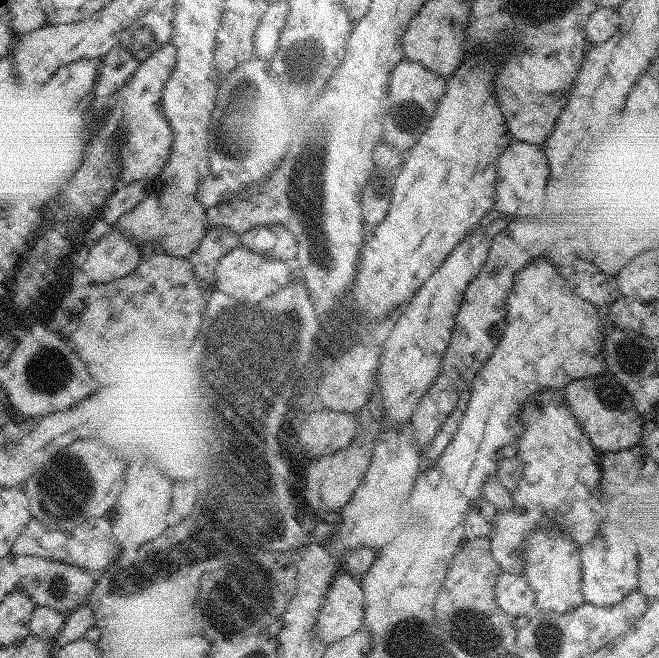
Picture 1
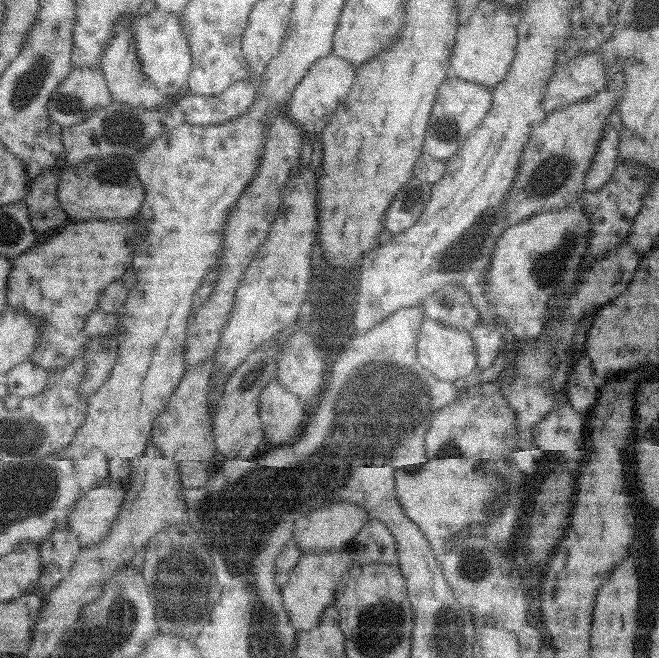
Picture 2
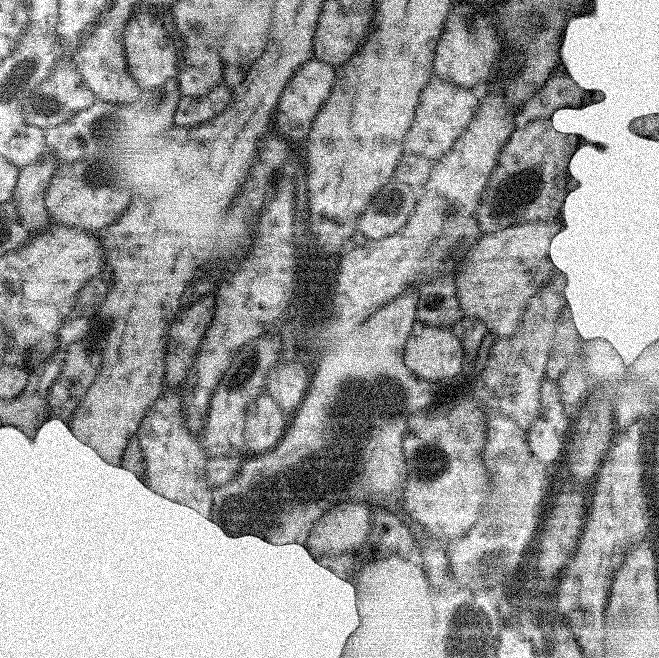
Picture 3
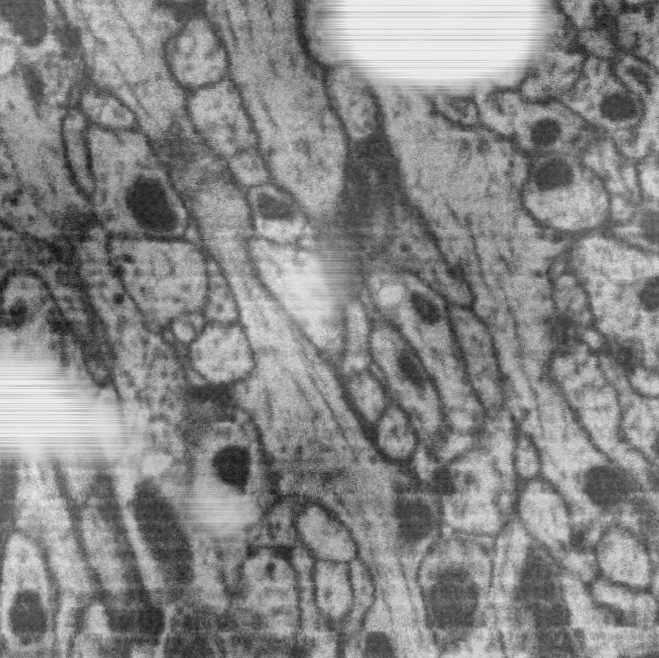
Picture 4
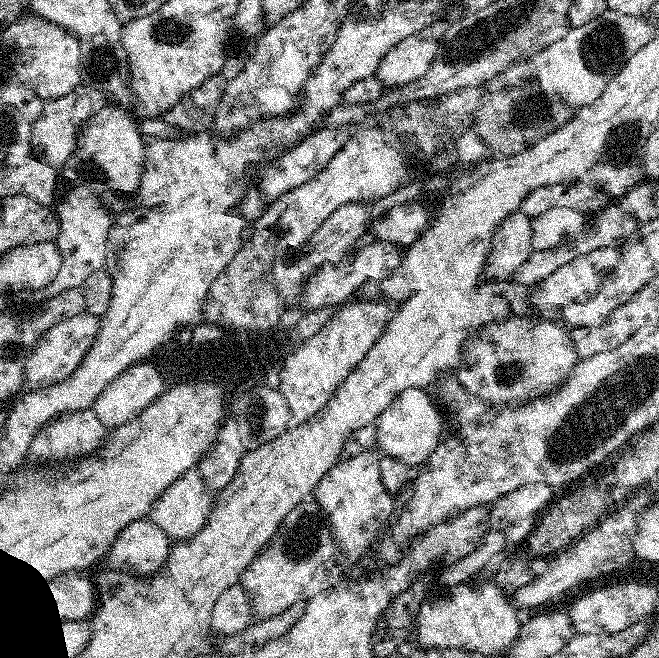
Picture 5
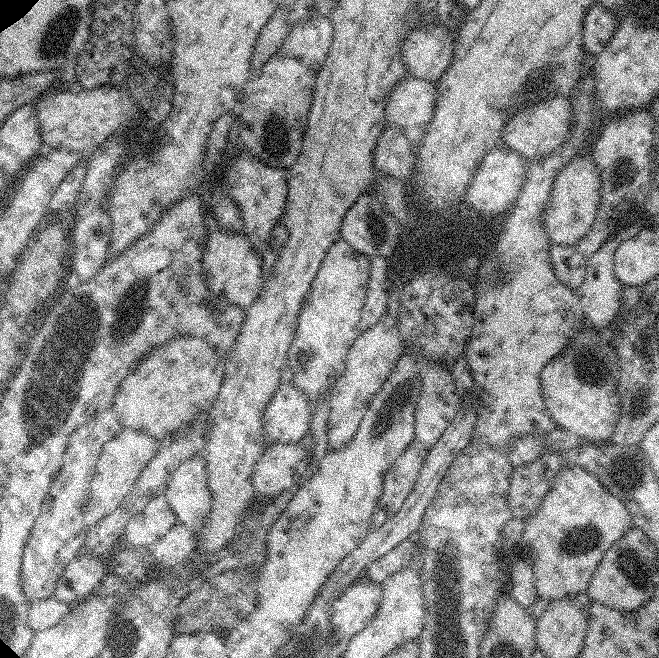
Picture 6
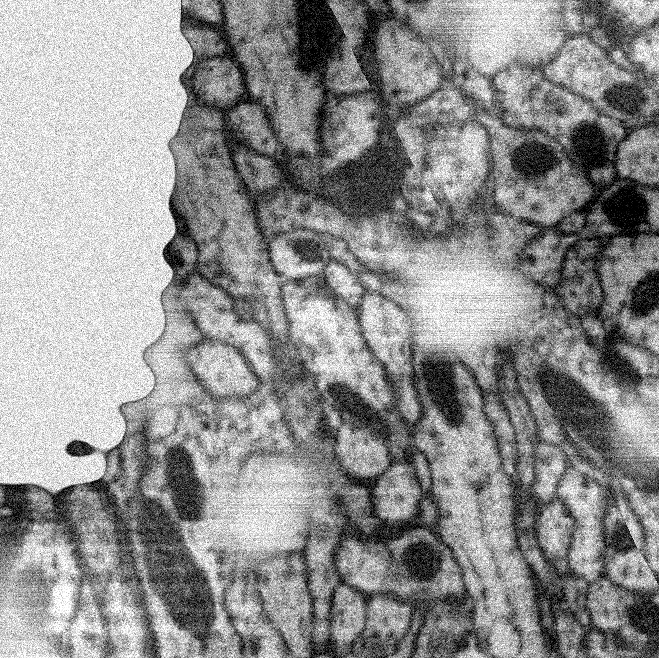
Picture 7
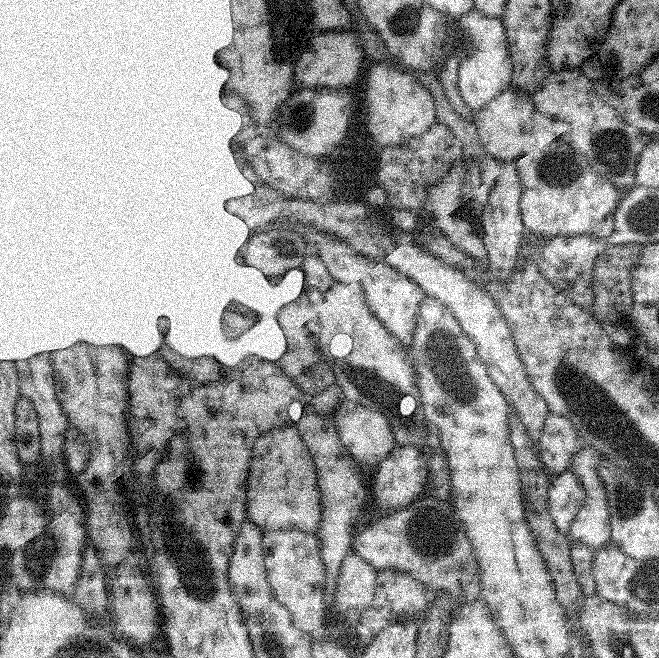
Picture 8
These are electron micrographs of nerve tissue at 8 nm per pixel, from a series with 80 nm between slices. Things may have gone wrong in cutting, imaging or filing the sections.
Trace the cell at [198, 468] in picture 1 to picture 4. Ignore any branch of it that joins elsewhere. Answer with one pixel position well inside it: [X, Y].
[318, 531]

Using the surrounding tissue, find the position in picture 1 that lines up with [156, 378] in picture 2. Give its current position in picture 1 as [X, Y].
[425, 500]

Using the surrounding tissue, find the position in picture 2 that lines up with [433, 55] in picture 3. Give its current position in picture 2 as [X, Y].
[450, 55]

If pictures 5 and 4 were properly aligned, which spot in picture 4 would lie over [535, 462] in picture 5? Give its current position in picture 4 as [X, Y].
[141, 460]

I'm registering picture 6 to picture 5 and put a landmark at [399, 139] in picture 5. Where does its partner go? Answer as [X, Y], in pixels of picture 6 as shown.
[330, 533]

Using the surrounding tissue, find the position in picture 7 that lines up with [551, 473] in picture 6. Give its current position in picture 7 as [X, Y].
[580, 259]

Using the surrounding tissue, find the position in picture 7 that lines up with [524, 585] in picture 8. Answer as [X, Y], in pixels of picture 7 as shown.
[516, 615]

